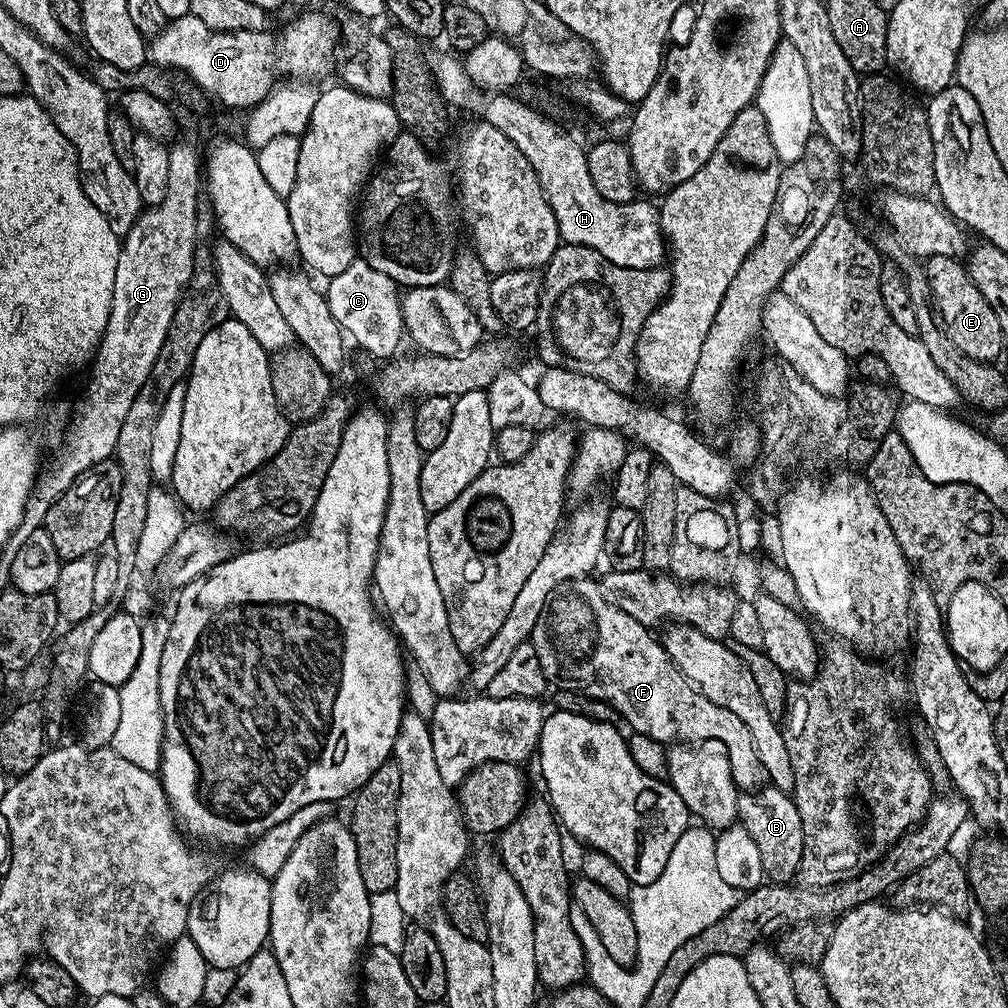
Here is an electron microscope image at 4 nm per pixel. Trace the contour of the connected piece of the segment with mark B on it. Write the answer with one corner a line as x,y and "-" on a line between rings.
775,785
746,794
741,793
737,802
738,822
758,845
765,877
776,884
791,883
799,873
804,835
801,815
795,799

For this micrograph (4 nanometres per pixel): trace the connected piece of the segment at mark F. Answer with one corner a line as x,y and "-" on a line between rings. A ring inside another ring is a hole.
599,583
592,588
588,586
588,604
590,602
596,602
596,606
592,610
596,614
598,628
600,628
600,644
598,644
598,654
596,654
596,660
594,660
594,668
602,676
594,682
594,693
600,692
600,688
602,688
602,692
604,690
620,692
620,704
614,702
614,698
605,698
605,701
610,702
610,706
614,706
622,720
624,716
625,722
632,727
631,731
633,733
641,732
661,742
699,742
703,739
718,739
729,752
729,762
732,764
732,774
735,776
737,785
752,784
759,776
762,776
760,759
754,746
754,738
750,738
750,726
746,726
746,722
742,722
742,718
738,718
738,714
730,714
730,710
710,702
710,698
703,696
700,689
691,680
685,678
674,661
668,657
668,651
664,649
663,643
657,637
655,640
651,636
653,633
649,630
649,627
644,626
642,622
636,621
630,614
626,614
626,611
613,603
-
628,654
636,654
638,662
626,662
624,658
-
644,658
646,658
646,670
642,668
642,670
632,672
632,664
634,666
644,666

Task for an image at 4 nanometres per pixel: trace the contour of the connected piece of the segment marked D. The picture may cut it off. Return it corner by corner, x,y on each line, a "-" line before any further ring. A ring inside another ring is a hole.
304,10
296,19
285,23
281,28
280,40
274,33
268,32
269,30
261,30
258,32
215,32
210,26
206,26
206,22
202,22
202,18
189,14
177,20
165,23
163,30
161,30
157,36
151,37
150,60
151,63
160,70
173,68
176,72
185,72
185,74
197,84
198,87
196,88
199,89
201,93
207,94
206,92
209,92
214,99
221,100
228,108
245,108
245,110
251,110
255,108
256,105
261,104
261,102
270,95
281,78
312,78
308,76
324,76
328,72
328,67
332,64
332,51
336,48
336,38
338,42
338,28
337,26
335,28
322,13

